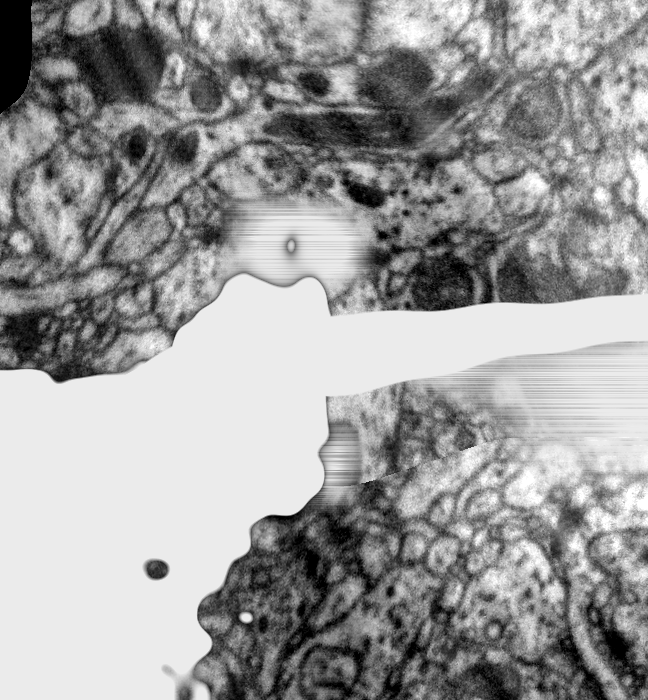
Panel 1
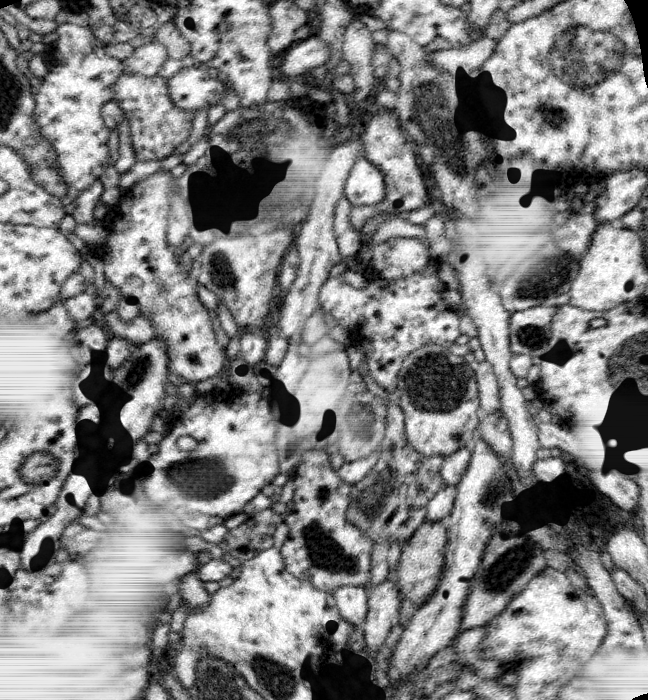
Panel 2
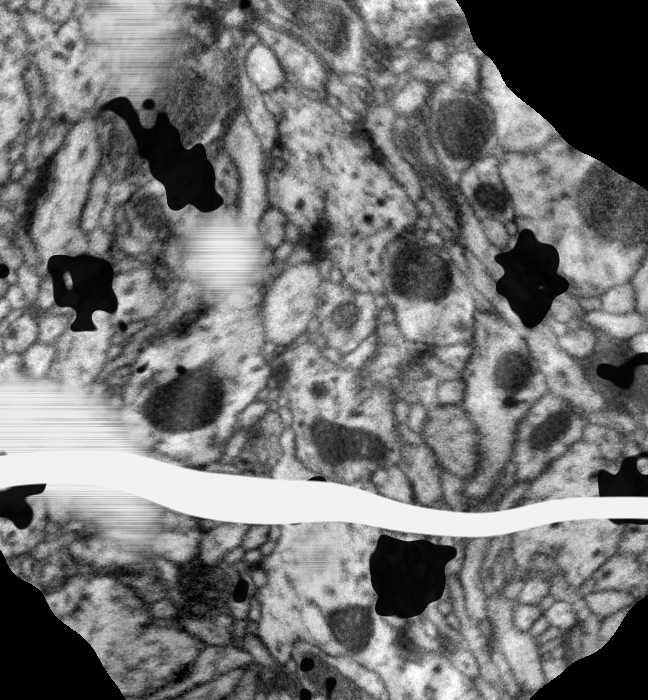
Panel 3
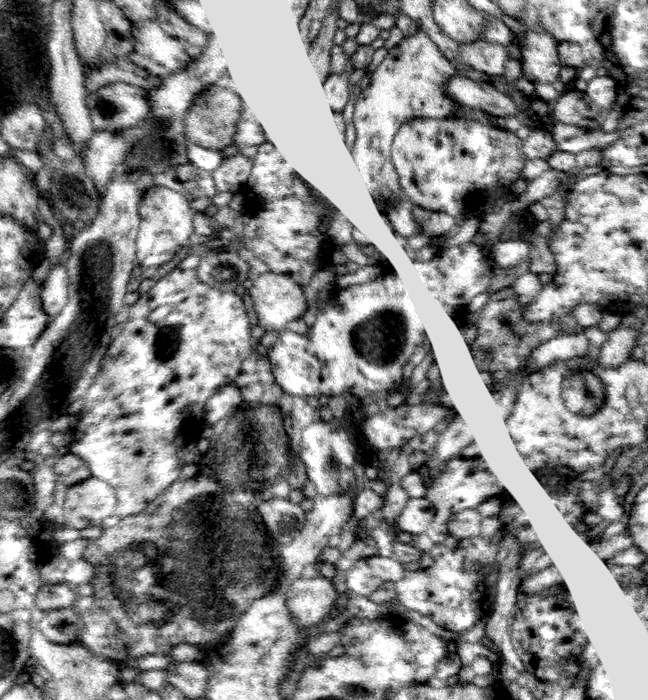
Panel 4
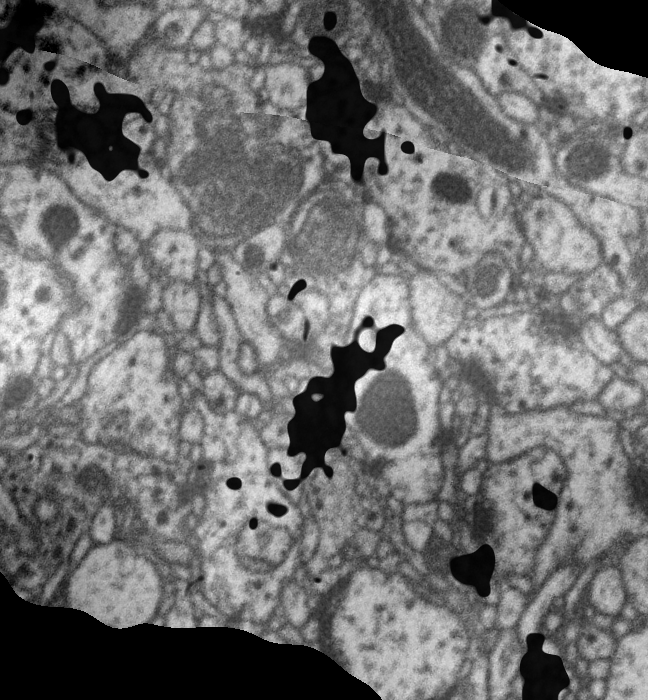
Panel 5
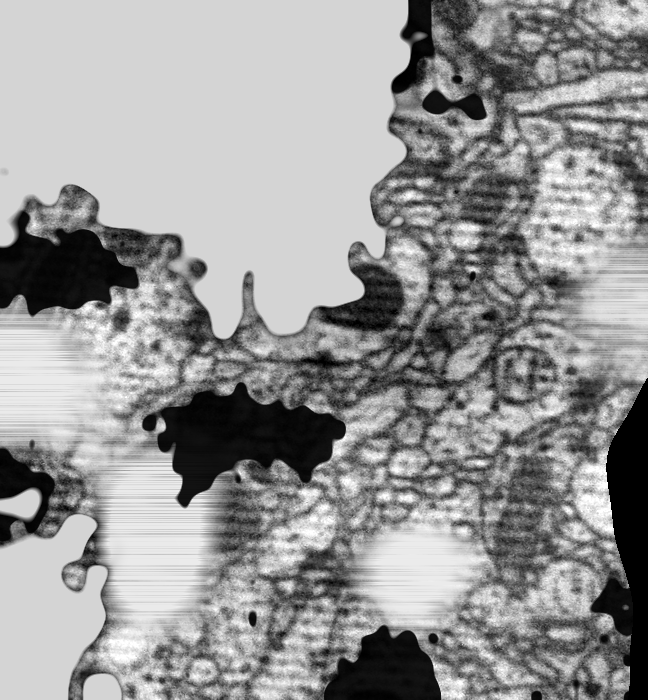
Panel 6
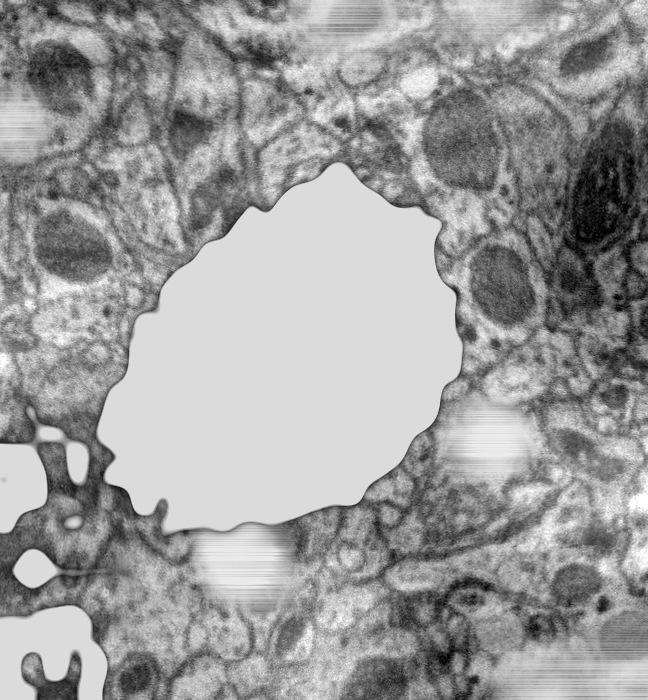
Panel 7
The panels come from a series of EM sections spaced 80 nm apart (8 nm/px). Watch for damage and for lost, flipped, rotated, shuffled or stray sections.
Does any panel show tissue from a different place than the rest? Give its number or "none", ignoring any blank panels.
7

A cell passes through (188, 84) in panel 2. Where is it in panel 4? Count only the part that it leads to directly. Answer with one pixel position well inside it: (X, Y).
(188, 678)

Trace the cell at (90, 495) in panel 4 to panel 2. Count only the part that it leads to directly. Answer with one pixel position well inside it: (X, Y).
(364, 184)

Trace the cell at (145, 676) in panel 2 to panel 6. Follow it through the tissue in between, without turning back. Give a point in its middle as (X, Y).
(613, 130)

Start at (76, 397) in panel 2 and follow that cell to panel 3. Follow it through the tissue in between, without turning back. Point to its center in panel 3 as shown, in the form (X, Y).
(39, 356)

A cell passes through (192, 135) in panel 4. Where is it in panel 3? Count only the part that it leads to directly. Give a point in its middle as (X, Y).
(449, 434)

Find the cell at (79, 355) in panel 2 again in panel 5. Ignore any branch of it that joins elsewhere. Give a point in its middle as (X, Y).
(220, 393)

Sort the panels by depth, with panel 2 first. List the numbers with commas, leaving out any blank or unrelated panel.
2, 3, 6, 1, 5, 4

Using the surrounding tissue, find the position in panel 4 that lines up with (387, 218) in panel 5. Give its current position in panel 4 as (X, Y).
(221, 389)

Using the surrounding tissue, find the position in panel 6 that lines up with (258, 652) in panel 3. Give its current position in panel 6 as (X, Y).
(513, 118)

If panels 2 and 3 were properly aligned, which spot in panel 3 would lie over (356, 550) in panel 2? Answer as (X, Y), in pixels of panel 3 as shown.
(368, 432)

